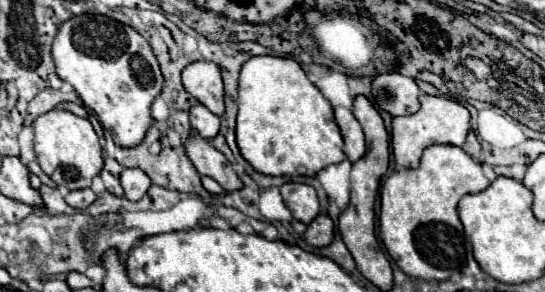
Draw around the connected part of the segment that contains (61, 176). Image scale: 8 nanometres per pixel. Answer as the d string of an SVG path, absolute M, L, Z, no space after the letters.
M52 109L44 115L38 115L32 123L34 127L34 153L36 159L46 175L50 175L56 185L64 185L70 191L72 189L84 189L90 187L92 177L102 171L104 165L104 153L100 139L88 119L76 117L70 111L64 109Z

